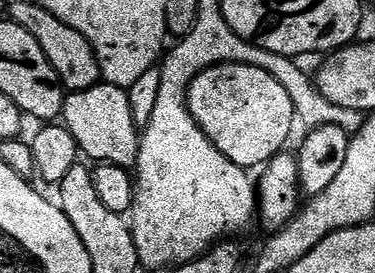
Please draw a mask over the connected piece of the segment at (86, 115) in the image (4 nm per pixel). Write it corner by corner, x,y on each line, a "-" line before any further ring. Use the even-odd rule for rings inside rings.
104,81
86,91
70,91
65,97
63,125
75,137
78,152
94,164
114,163
116,167
133,169
141,149
141,137
126,88

